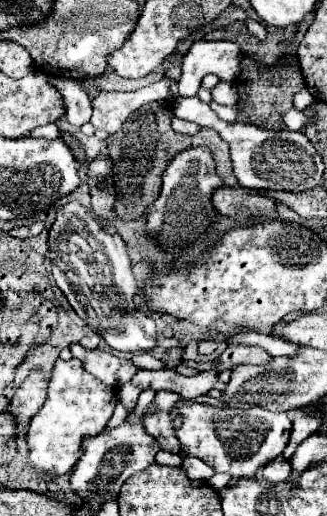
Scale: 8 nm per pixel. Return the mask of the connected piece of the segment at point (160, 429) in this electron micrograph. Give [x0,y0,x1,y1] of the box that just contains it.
[144,391,180,453]

